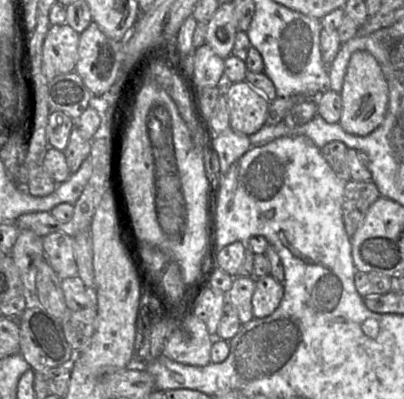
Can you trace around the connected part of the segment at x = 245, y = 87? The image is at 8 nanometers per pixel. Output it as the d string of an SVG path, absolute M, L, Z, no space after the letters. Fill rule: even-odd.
M224 74L224 82L221 86L227 98L231 129L247 136L259 131L266 123L270 101L268 101L262 93L253 88L246 80L235 83L226 83Z

